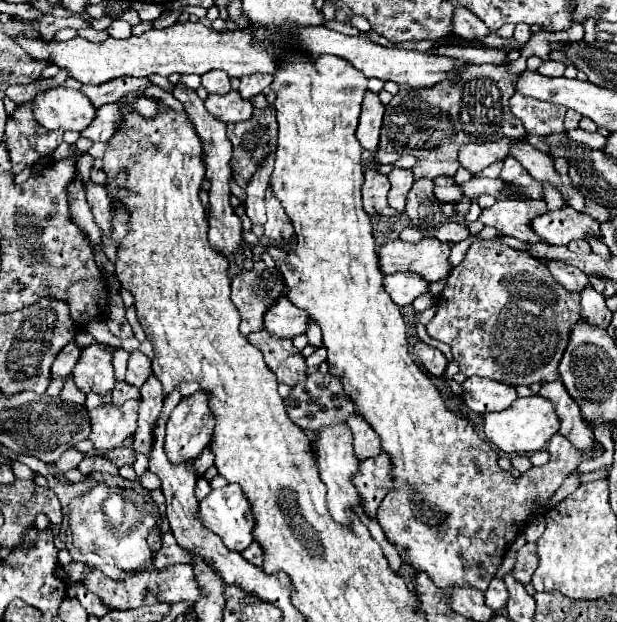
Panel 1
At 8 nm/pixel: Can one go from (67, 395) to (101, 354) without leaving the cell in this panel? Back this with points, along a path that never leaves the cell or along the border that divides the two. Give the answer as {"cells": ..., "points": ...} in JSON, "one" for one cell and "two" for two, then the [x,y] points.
{"cells":"two","points":[[71,376],[73,377],[74,383],[76,383],[76,387],[78,387],[80,391],[83,391],[85,394],[87,394]]}

